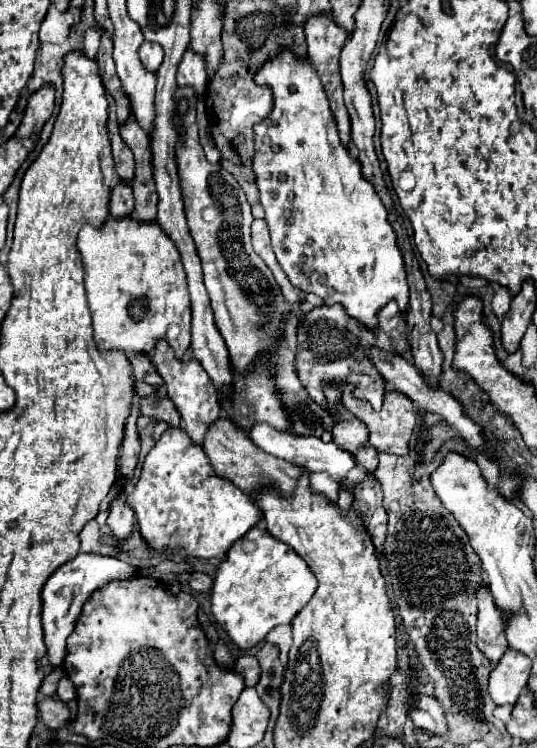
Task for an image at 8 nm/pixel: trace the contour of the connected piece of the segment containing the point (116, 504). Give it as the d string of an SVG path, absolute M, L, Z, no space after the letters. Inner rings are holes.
M118 496L112 500L110 516L108 516L108 526L112 530L112 536L118 540L126 540L136 526L136 516L132 508L126 504L124 496Z

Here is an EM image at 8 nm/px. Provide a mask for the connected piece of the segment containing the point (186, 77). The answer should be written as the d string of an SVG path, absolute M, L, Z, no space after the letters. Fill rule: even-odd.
M186 50L184 58L178 66L178 74L176 74L178 86L180 88L194 88L196 94L204 94L206 86L208 86L208 70L206 70L206 58L202 58L202 54L194 52L194 50Z

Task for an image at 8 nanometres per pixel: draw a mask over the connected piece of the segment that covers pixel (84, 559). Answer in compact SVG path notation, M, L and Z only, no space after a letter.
M78 554L76 558L62 564L44 584L42 588L42 628L44 628L44 642L48 648L48 660L54 666L64 664L66 656L66 638L72 634L76 618L84 606L84 602L90 598L94 590L100 586L122 580L128 576L134 576L136 568L114 558L114 556L102 556L102 554Z

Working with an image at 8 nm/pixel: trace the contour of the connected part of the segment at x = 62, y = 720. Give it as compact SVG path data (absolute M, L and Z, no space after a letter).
M56 696L38 702L38 714L48 730L60 730L70 720L70 712L68 712L66 704L60 702Z

